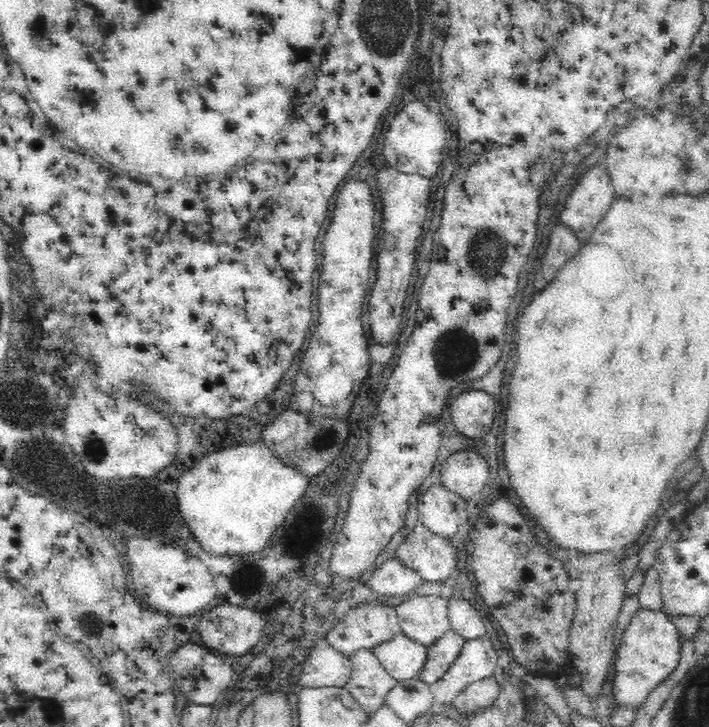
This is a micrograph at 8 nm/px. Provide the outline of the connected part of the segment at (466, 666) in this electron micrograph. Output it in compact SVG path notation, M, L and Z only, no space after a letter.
M486 634L479 637L465 640L465 643L460 649L459 655L452 663L452 666L437 680L429 685L433 694L433 702L442 706L451 704L452 699L473 680L478 680L494 674L494 669L497 661L497 652L490 640L490 636Z

